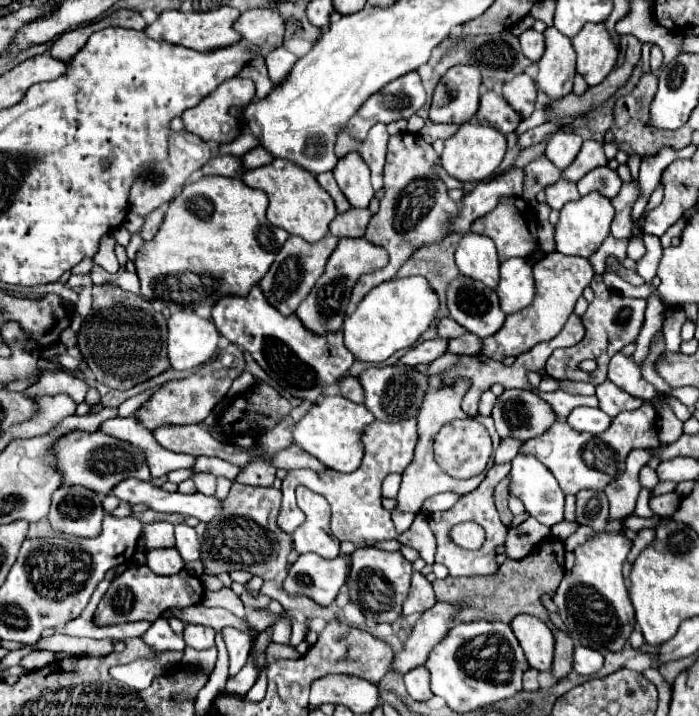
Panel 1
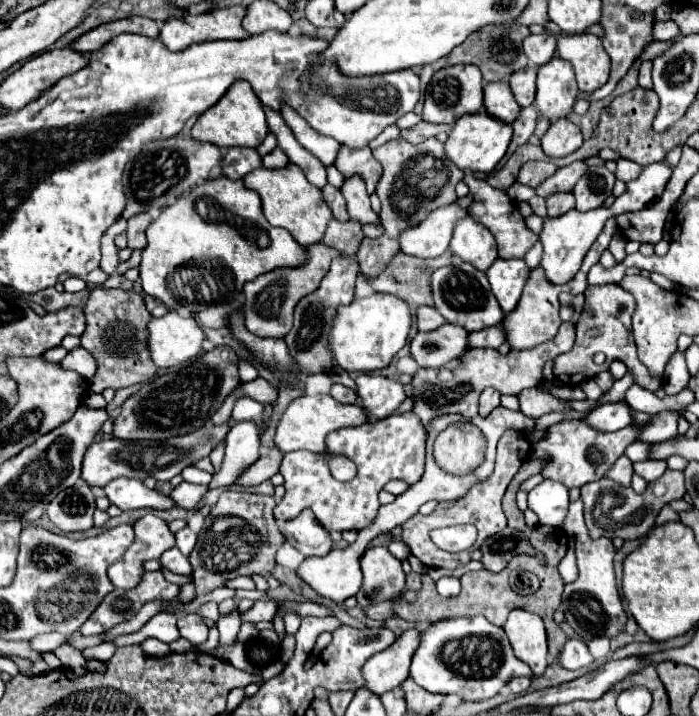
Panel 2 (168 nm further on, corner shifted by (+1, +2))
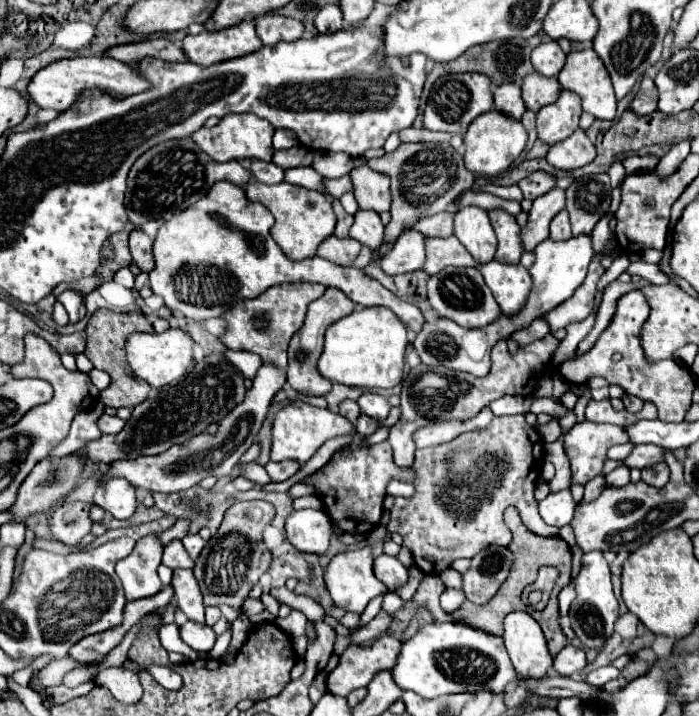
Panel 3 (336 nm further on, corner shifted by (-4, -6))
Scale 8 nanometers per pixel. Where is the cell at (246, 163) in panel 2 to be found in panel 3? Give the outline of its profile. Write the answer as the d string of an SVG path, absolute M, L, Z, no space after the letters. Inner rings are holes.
M252 161L252 175L254 179L258 179L260 183L266 185L274 185L274 183L282 183L284 181L284 169L274 165L274 163L264 163L264 161Z

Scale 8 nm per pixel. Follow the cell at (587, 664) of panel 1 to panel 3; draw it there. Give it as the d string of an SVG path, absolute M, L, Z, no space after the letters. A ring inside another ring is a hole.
M566 645L558 655L556 655L556 671L566 677L576 677L580 671L586 667L586 653L584 649L578 649L574 645Z

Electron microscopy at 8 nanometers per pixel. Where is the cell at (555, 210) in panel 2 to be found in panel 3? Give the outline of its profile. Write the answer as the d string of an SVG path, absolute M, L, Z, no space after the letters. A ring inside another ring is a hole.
M560 211L552 223L550 223L550 237L554 241L566 241L572 237L572 231L570 231L570 221L568 221L568 213L566 211Z

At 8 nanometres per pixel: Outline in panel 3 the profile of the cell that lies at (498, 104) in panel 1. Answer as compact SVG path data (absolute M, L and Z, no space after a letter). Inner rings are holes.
M502 83L494 89L494 109L510 115L514 119L520 119L526 111L526 105L520 97L520 87L516 83Z

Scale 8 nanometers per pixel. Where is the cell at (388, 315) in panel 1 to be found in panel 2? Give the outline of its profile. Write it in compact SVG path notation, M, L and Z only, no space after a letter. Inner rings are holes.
M373 293L371 297L355 299L351 305L339 307L329 335L333 359L345 371L371 373L391 363L393 355L407 343L413 325L413 313L405 299L391 293Z

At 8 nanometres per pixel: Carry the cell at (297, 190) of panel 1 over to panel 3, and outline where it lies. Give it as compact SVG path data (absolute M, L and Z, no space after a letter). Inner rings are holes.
M252 181L246 187L246 197L248 197L248 201L262 203L274 215L274 219L276 219L274 229L272 229L274 241L280 245L282 253L286 253L286 257L292 261L314 257L318 245L326 237L330 237L334 231L336 217L332 211L332 201L318 191L310 191L310 189L304 189L298 185L290 185L290 183L264 185L260 181Z

